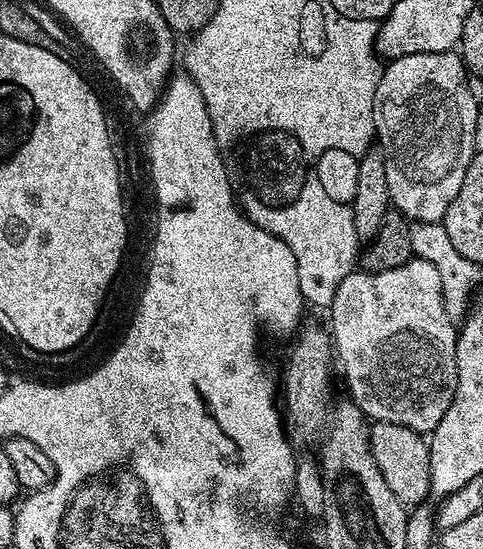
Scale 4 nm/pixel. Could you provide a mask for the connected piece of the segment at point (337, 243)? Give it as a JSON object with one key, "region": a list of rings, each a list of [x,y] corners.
{"region":[[[314,182],[304,183],[298,202],[290,206],[267,206],[260,216],[254,217],[254,221],[258,228],[283,240],[285,246],[293,250],[293,258],[297,258],[297,278],[307,290],[311,290],[318,280],[325,279],[334,270],[339,256],[353,259],[355,247],[361,244],[355,233],[350,207],[333,202],[333,198],[329,198],[329,194],[325,194],[325,190],[321,190],[321,186]]]}

